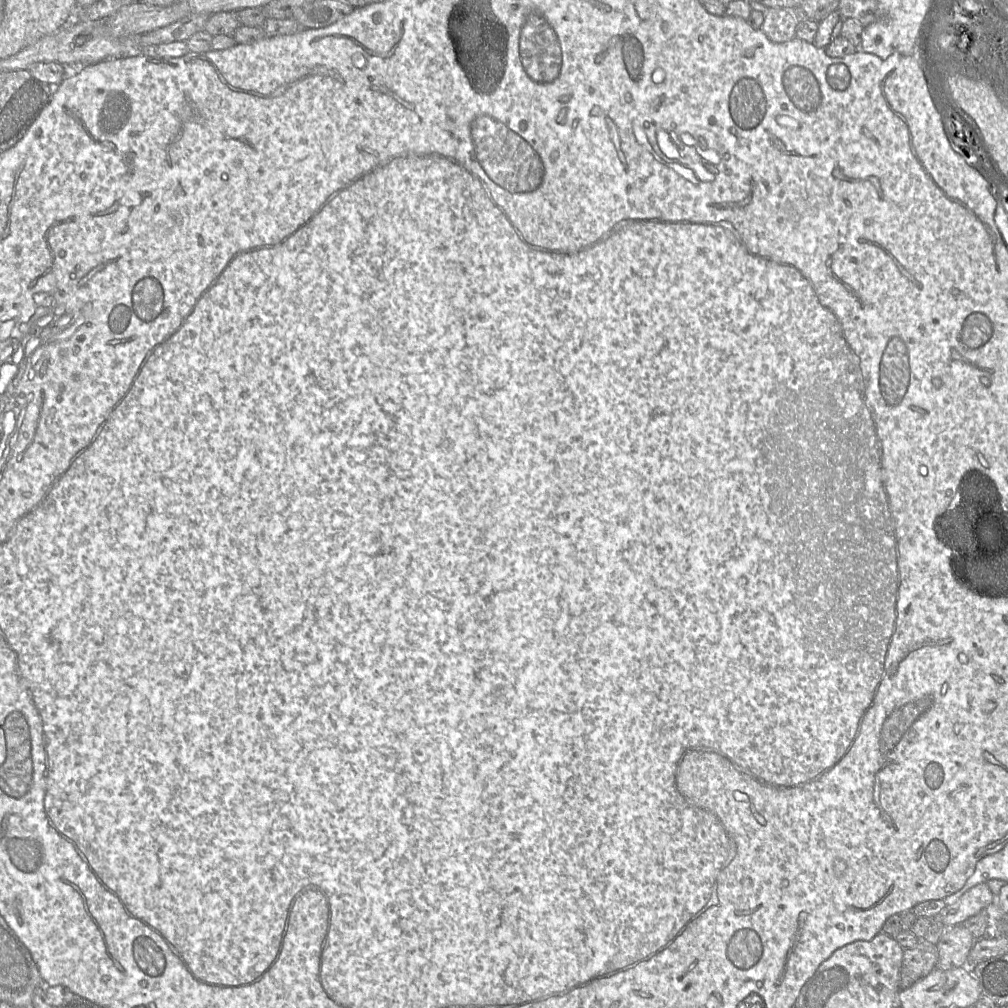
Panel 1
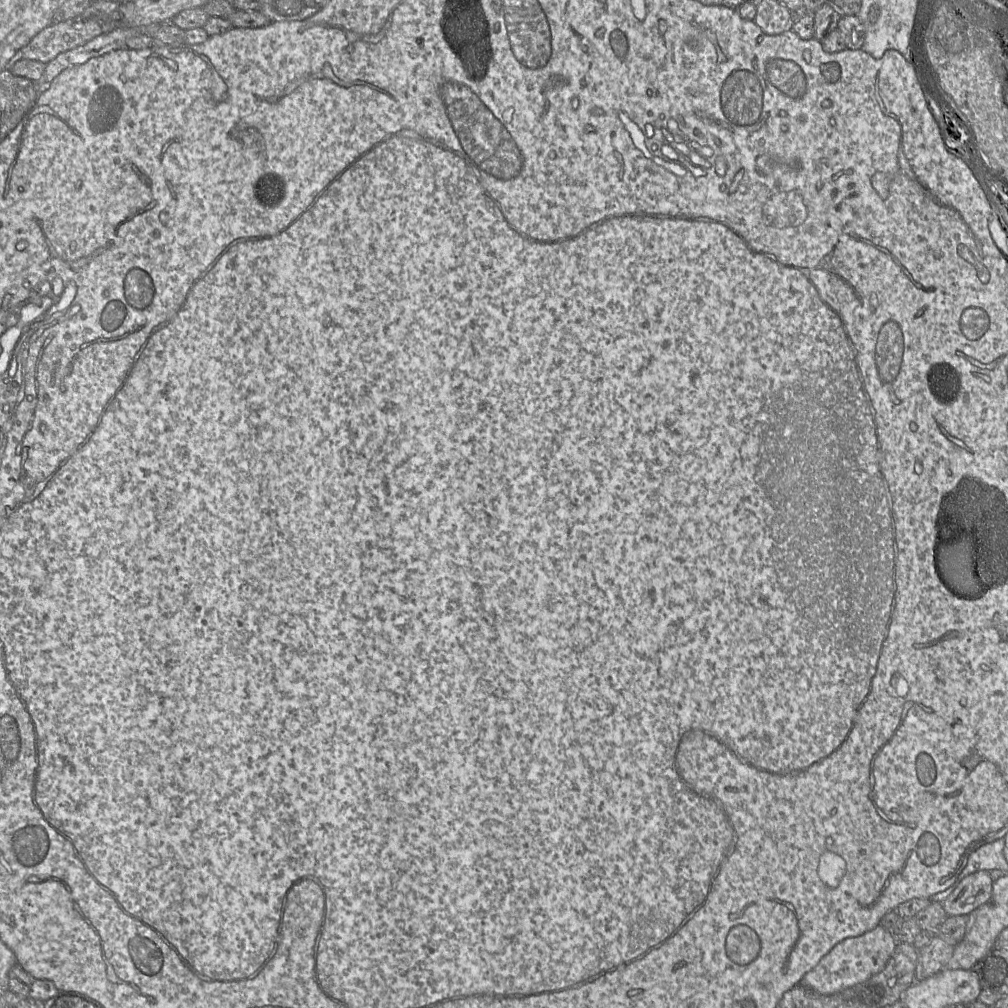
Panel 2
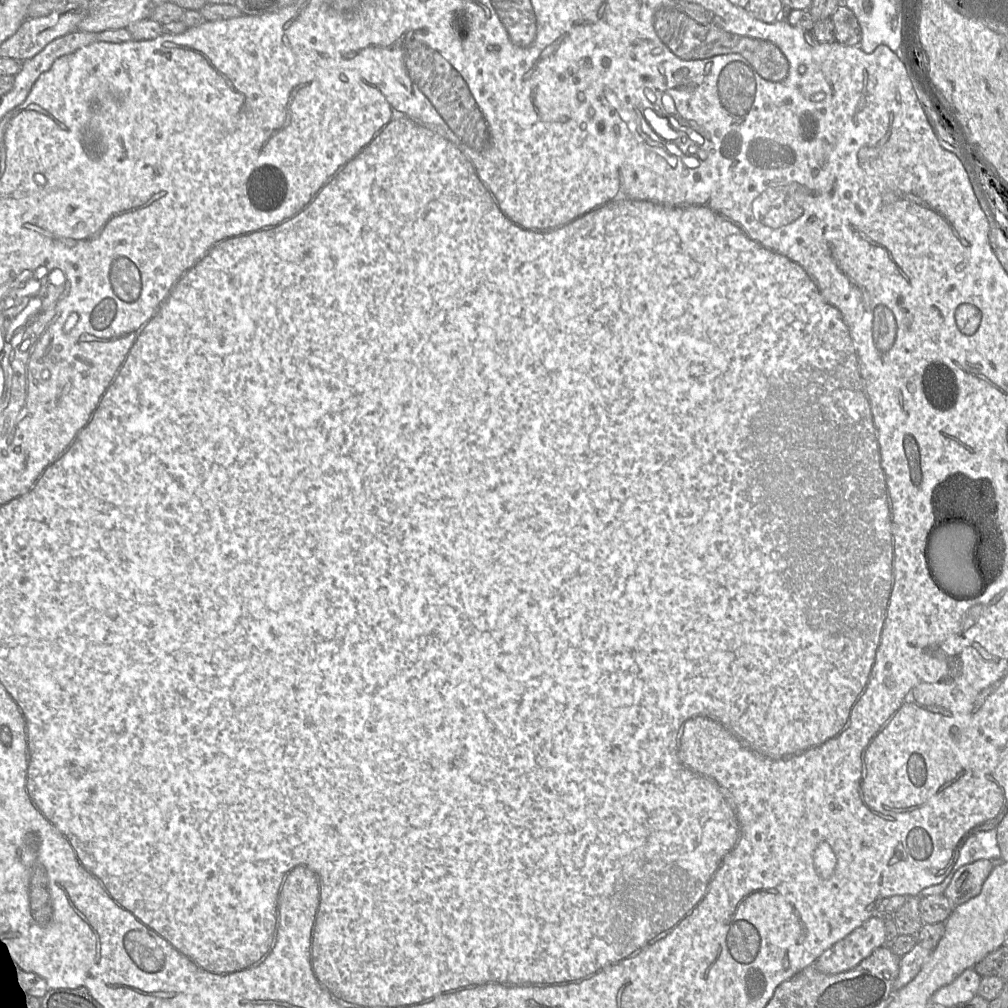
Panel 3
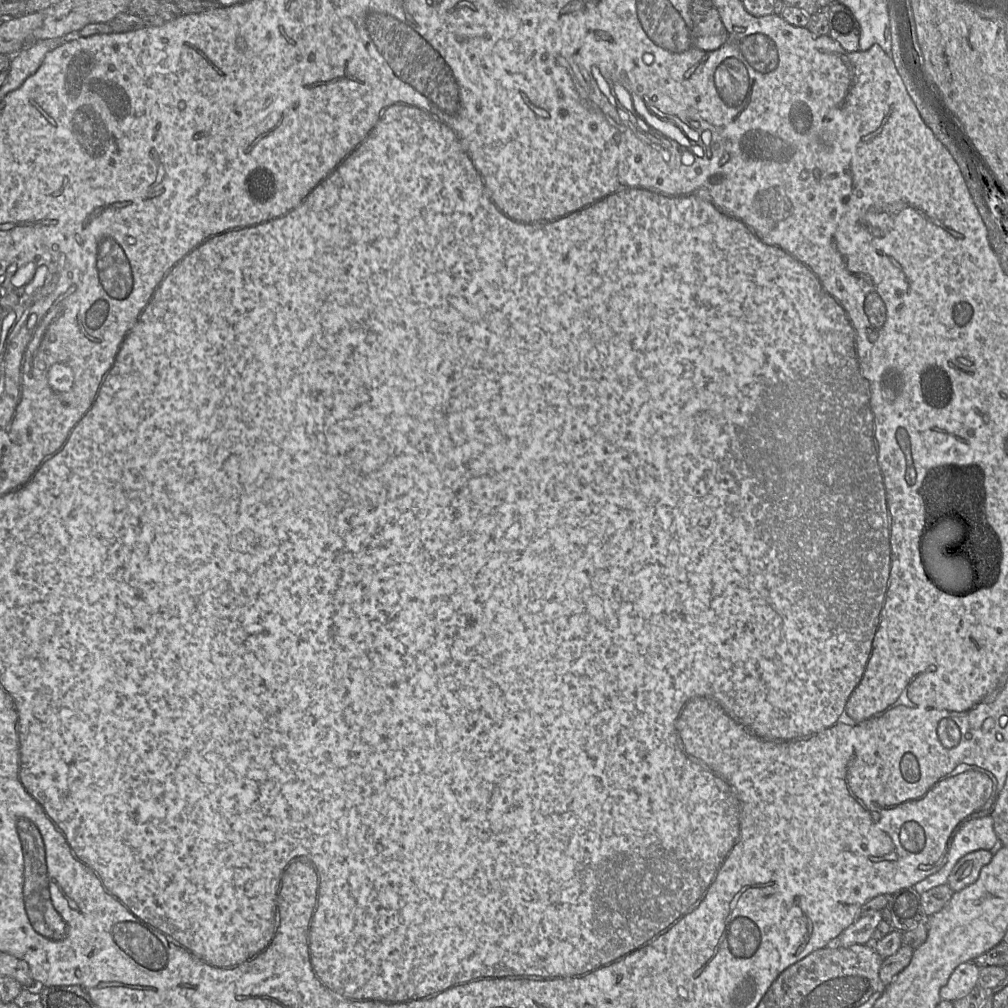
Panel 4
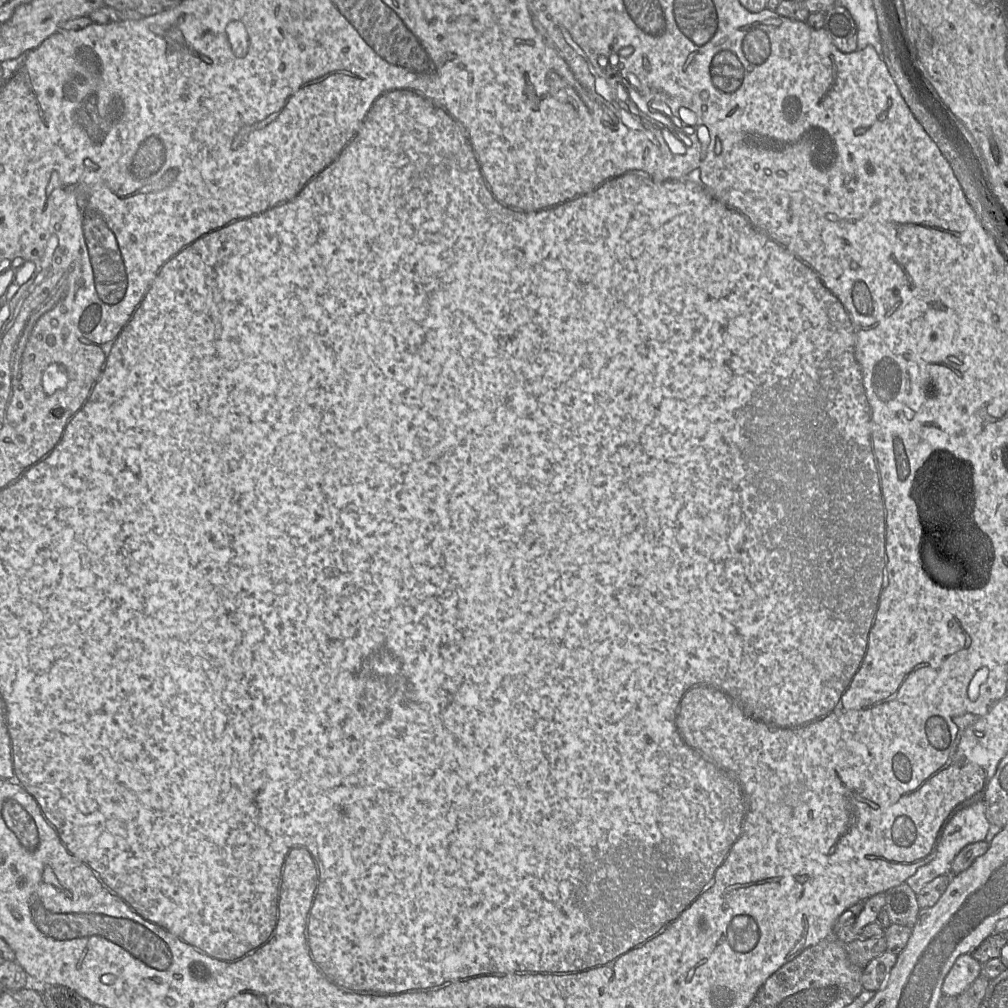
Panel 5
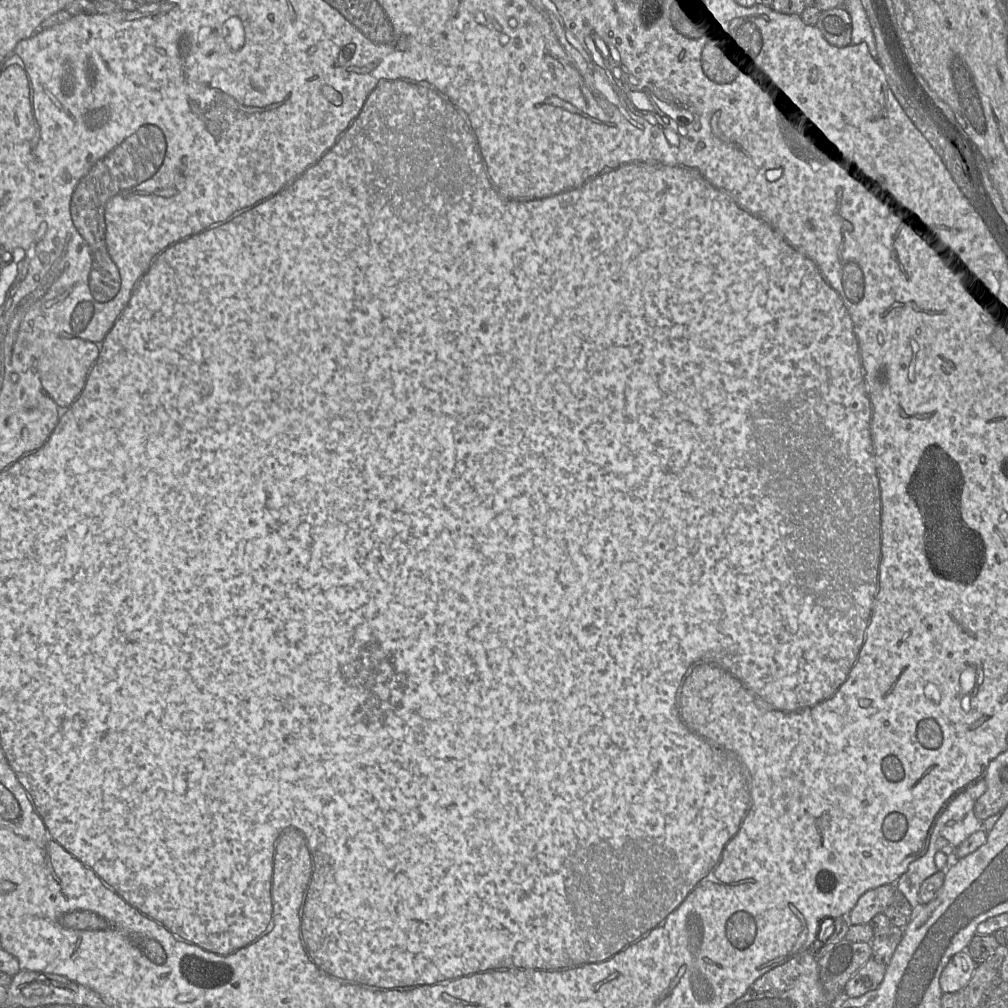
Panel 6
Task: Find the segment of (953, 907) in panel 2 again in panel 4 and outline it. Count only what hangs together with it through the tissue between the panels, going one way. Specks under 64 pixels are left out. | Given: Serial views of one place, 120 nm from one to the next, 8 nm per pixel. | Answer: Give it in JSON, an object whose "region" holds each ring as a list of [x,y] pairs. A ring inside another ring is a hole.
{"region":[[[979,849],[960,858],[953,867],[948,885],[953,892],[958,892],[973,884],[979,877],[983,866],[990,863],[993,854],[990,850]]]}

